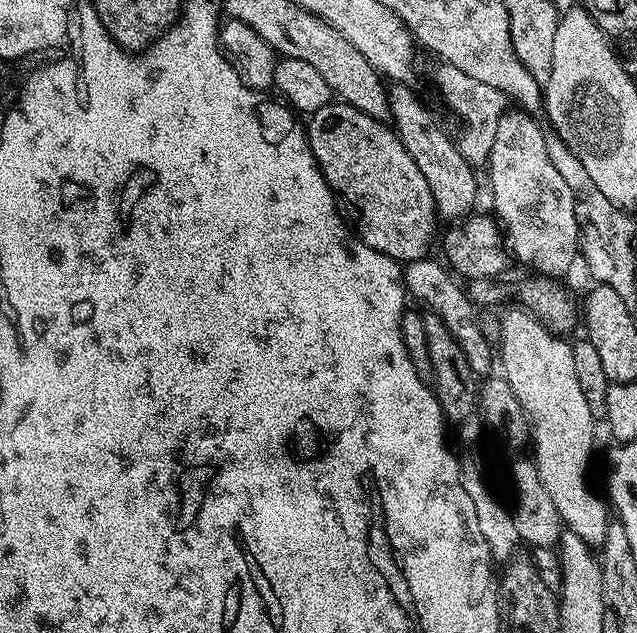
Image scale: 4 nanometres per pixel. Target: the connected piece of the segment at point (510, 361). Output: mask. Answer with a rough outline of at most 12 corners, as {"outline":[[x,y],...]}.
{"outline":[[524,306],[500,319],[498,363],[561,524],[603,544],[588,484],[597,420],[572,343]]}

